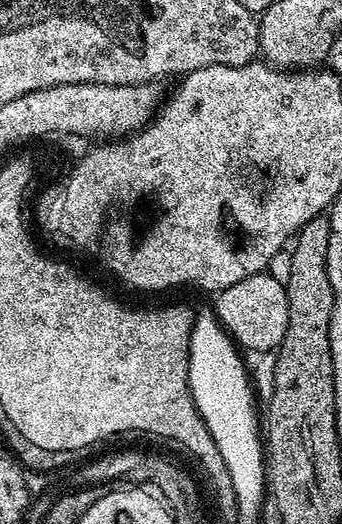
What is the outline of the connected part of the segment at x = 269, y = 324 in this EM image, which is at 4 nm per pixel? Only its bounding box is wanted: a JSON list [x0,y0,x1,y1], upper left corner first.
[212,271,288,351]

